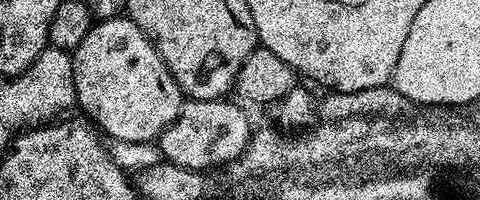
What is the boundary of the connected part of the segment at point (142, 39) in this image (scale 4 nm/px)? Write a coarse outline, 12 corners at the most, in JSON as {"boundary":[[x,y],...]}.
{"boundary":[[127,18],[71,53],[76,102],[113,141],[152,142],[186,99]]}

